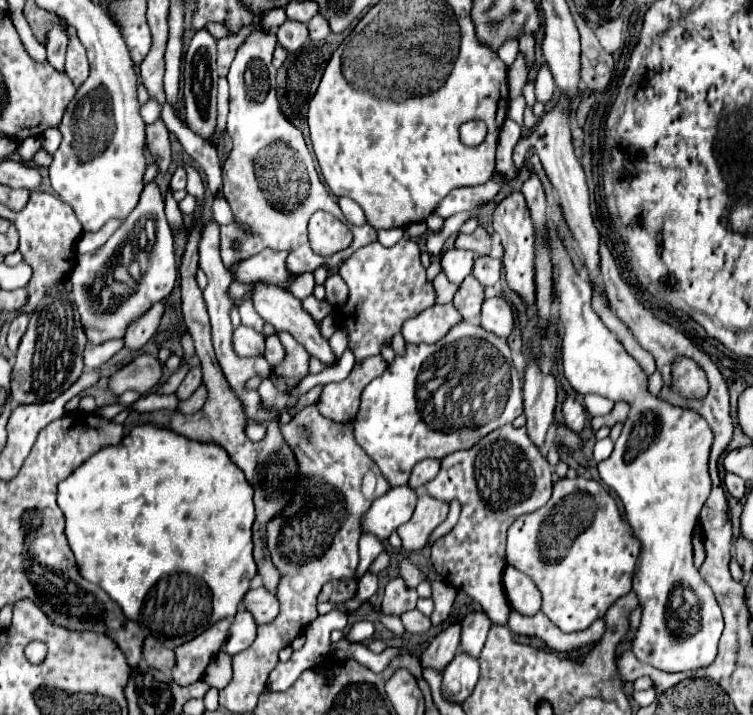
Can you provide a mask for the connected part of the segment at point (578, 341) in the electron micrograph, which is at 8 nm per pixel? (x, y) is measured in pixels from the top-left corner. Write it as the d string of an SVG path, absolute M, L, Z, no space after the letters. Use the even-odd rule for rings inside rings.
M556 237L552 261L558 267L556 297L560 301L560 319L564 323L562 361L568 383L582 395L596 393L610 401L624 401L630 405L622 435L618 437L612 455L598 463L598 473L624 503L626 521L642 543L632 585L642 605L642 623L634 637L632 653L642 663L670 673L702 669L714 663L724 629L722 611L714 591L694 567L692 551L692 531L712 487L708 461L714 433L706 419L692 409L676 407L648 391L648 375L592 311L590 285L584 277L578 277L570 255ZM674 587L688 587L692 591L696 605L690 605L690 613L672 611L670 595ZM672 617L680 619L680 633L670 629Z

